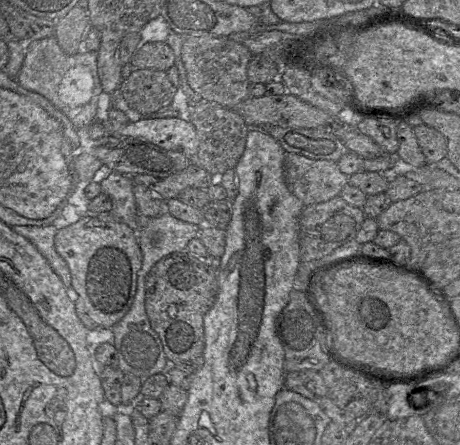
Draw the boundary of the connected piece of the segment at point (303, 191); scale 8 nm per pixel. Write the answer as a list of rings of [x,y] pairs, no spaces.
[[[285,152],[283,170],[289,190],[304,206],[326,202],[338,195],[348,184],[337,162],[312,160],[296,153]]]

